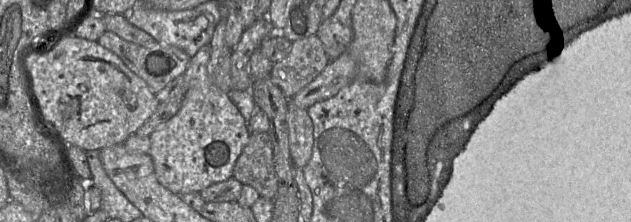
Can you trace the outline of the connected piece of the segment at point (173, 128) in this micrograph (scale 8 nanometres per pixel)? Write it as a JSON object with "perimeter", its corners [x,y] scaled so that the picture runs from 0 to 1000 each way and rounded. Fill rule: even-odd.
{"perimeter":[[[333,203],[303,257],[292,329],[295,419],[281,509],[236,613],[236,698],[250,820],[277,878],[317,869],[336,829],[369,797],[372,734],[395,631],[391,550],[361,419],[333,360],[328,297]]]}

